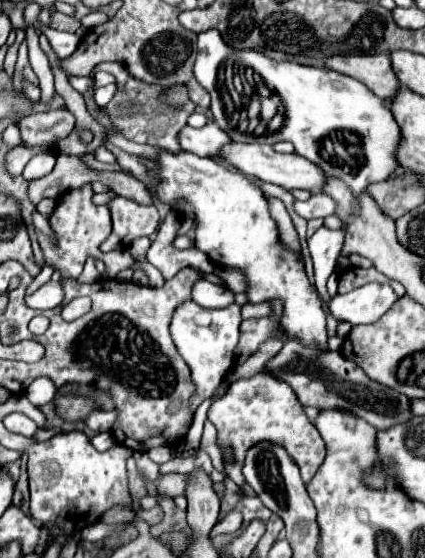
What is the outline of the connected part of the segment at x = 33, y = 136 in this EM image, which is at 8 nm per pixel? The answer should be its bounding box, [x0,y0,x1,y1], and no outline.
[17,109,74,146]

